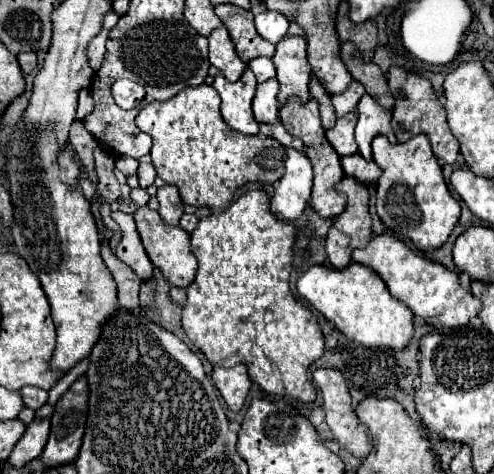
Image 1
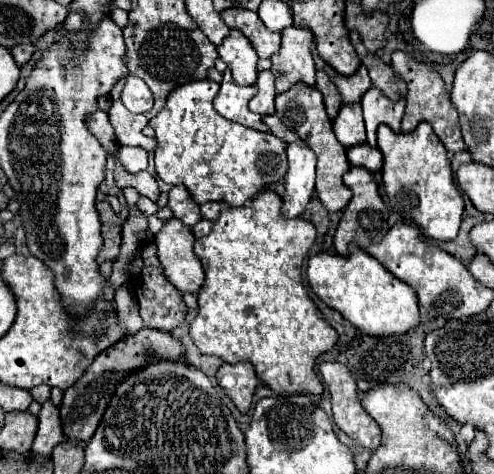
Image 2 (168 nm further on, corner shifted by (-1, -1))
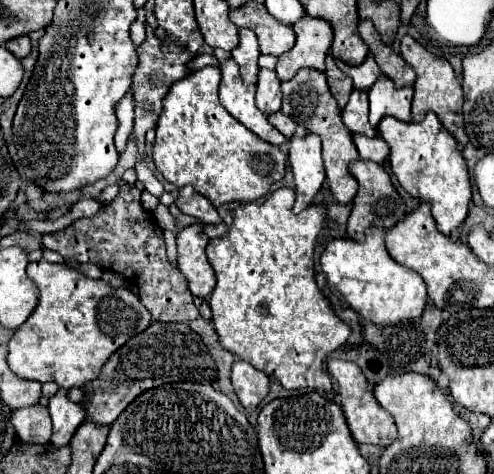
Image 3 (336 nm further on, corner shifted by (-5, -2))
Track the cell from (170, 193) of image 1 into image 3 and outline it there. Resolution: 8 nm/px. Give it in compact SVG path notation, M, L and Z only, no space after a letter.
M192 186L180 188L180 194L176 198L176 206L180 208L182 214L188 214L188 216L196 218L202 224L218 224L218 222L222 222L216 208L212 206L212 202L208 198L204 198L202 194L198 194Z

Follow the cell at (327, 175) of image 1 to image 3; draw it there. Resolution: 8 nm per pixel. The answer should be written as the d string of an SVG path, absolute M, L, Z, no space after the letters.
M300 70L292 80L282 82L282 114L296 120L300 126L304 126L310 134L320 136L322 140L322 156L326 166L326 184L338 204L348 204L356 196L356 180L348 174L348 164L358 160L356 146L352 146L352 134L344 130L340 108L336 106L336 100L332 98L324 72L318 70Z

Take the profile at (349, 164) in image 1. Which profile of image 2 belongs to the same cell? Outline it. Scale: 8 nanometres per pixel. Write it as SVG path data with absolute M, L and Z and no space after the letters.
M364 143L364 145L356 145L356 147L348 149L346 153L348 153L350 165L366 167L366 169L372 171L372 173L378 173L378 171L382 169L382 153L380 153L380 149L368 147L368 145Z

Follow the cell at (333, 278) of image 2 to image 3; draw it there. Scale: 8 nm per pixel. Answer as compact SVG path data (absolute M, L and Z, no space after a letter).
M370 228L362 242L348 238L332 240L320 256L320 266L328 278L330 290L336 292L342 302L376 326L394 326L422 316L426 286L414 270L406 270L390 258L384 246L384 234L386 232L380 228Z

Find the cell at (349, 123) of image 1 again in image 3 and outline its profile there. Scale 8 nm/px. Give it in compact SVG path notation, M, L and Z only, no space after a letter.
M352 90L346 108L342 110L342 122L352 134L362 134L372 138L376 130L368 122L368 92Z

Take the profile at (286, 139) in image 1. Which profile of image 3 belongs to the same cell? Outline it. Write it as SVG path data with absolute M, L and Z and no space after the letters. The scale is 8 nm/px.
M280 112L270 114L270 116L268 116L268 122L272 122L272 126L274 126L276 130L280 130L286 138L292 138L292 136L296 136L296 134L300 132L298 124L292 122L288 116L284 116L284 114L280 114Z

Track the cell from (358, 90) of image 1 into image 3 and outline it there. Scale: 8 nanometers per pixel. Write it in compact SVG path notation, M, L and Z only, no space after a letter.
M368 54L368 58L360 66L348 66L348 64L340 62L340 60L336 60L336 66L346 76L352 78L356 90L368 90L376 82L376 78L380 76L380 68L376 66L376 62L374 62L374 58L370 54Z

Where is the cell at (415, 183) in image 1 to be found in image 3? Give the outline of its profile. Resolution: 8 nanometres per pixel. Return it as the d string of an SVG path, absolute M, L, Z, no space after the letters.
M428 112L422 122L400 122L392 116L386 116L378 124L378 132L390 146L388 160L400 186L412 198L430 202L438 230L446 236L452 234L452 230L456 230L466 220L468 204L472 198L468 168L456 140L448 134L448 130L444 130L432 112Z

